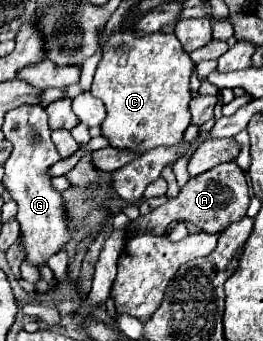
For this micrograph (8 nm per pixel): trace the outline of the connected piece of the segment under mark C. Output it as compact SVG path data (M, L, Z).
M119 31L107 37L103 43L103 59L89 91L93 97L101 99L107 109L107 117L101 123L101 135L111 147L129 149L133 153L181 143L183 133L191 123L191 73L193 61L183 53L175 35L153 33L137 39L127 31Z

